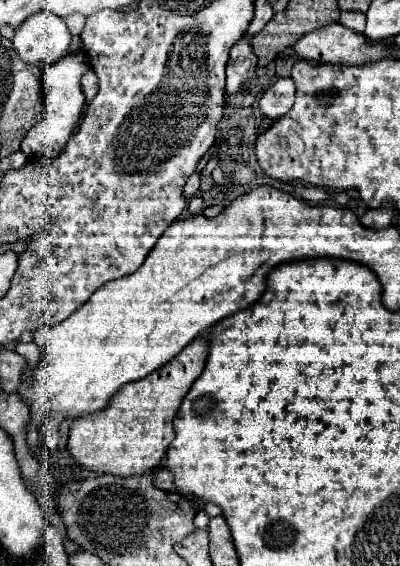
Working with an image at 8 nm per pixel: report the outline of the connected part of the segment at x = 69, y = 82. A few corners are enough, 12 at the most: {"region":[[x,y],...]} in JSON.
{"region":[[85,55],[43,71],[43,119],[21,143],[27,157],[57,157],[85,105]]}

